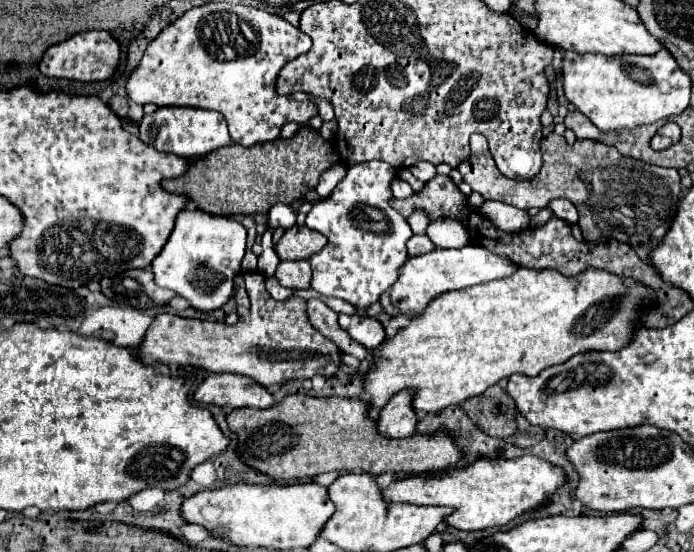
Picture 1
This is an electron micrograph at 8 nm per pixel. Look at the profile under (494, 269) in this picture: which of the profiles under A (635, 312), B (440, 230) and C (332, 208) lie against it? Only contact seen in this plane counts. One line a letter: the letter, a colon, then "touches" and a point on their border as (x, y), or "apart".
A: touches (464, 288)
B: touches (454, 248)
C: touches (396, 281)

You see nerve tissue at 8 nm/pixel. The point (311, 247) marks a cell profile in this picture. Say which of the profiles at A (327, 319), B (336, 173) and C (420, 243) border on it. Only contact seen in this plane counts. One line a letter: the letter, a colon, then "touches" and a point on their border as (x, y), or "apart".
A: apart
B: apart
C: apart

